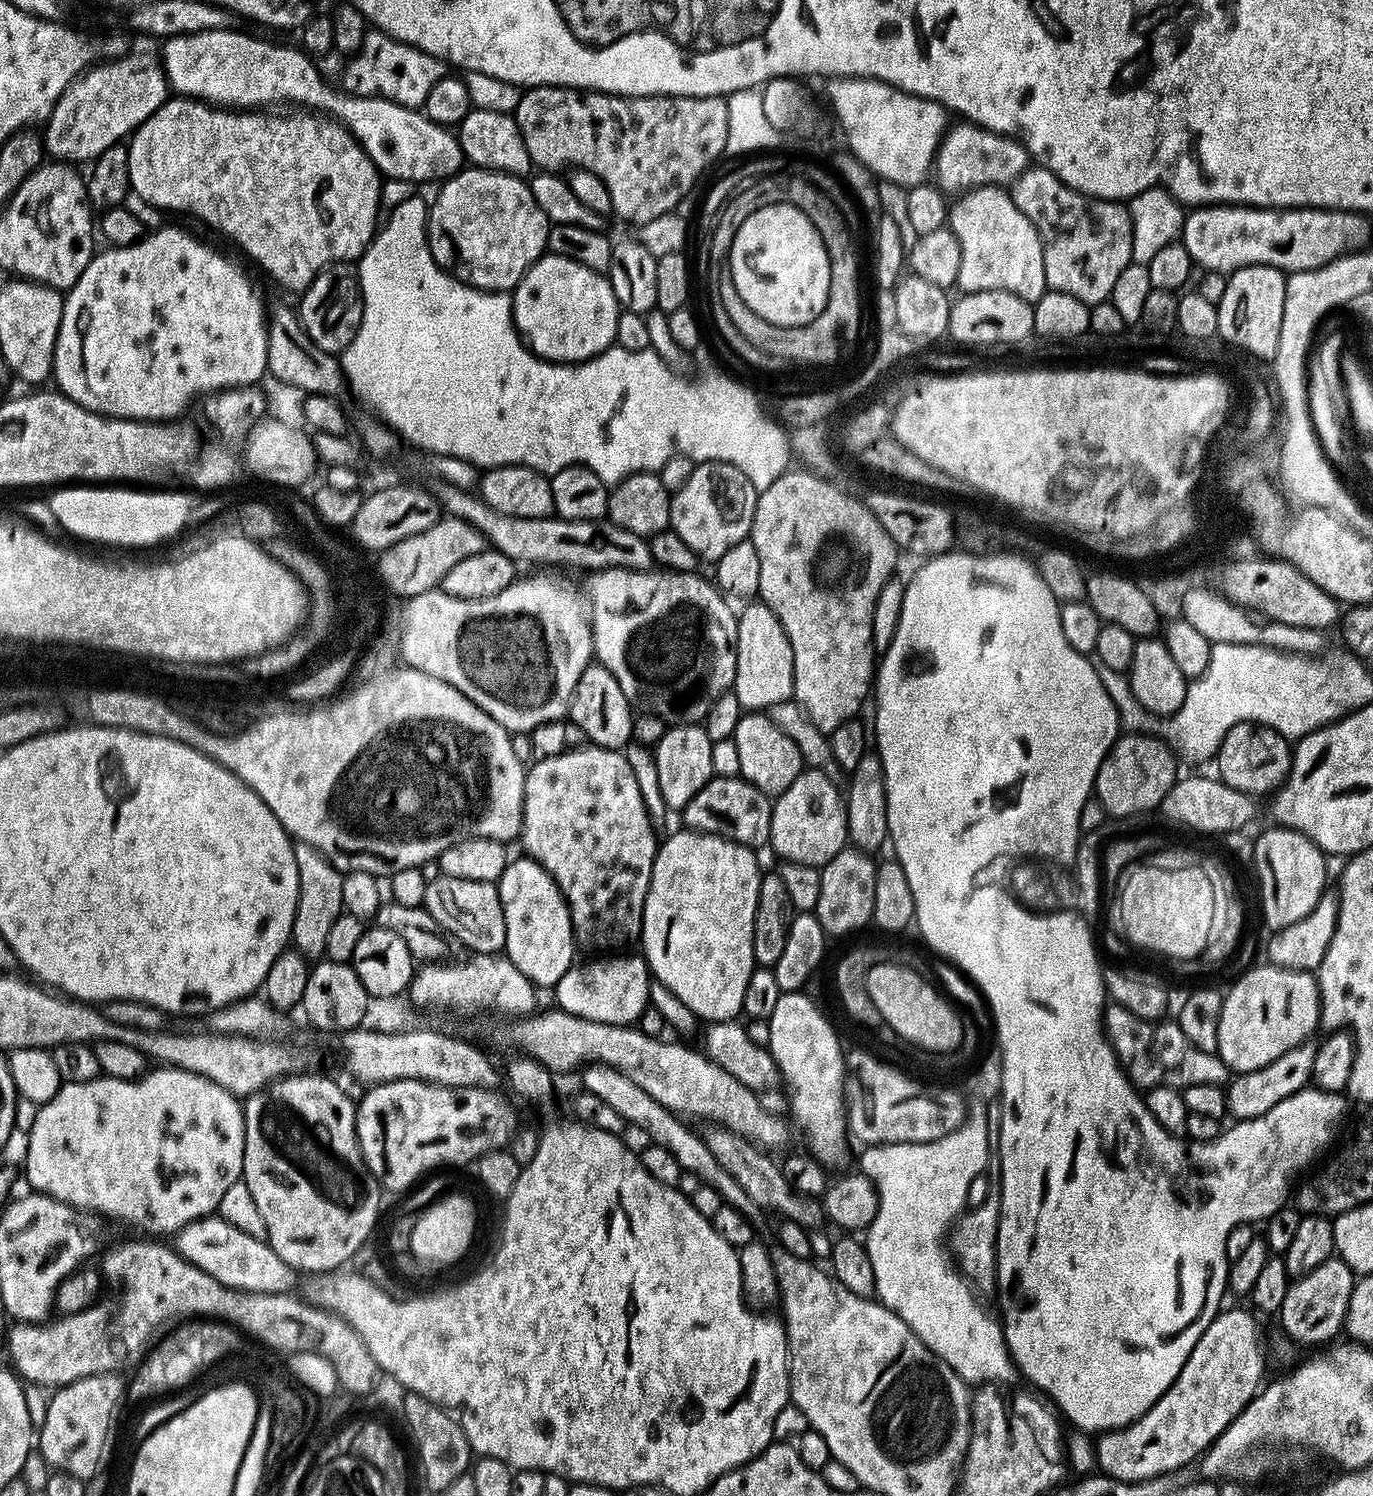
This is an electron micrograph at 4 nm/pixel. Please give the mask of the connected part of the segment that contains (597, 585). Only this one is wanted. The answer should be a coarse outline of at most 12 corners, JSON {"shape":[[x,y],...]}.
{"shape":[[696,572],[591,573],[592,651],[633,705],[700,724],[737,613]]}

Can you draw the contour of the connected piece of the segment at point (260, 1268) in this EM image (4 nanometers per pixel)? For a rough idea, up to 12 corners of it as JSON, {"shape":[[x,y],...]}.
{"shape":[[218,1214],[175,1233],[224,1288],[287,1292],[298,1279],[264,1240]]}

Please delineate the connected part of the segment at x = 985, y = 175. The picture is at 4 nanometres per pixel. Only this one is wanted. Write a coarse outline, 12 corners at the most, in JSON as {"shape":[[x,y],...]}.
{"shape":[[956,122],[936,151],[945,194],[1010,186],[1030,166],[1010,136]]}

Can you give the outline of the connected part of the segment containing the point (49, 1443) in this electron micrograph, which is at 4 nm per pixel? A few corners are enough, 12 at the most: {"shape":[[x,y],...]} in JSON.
{"shape":[[123,1375],[65,1384],[38,1424],[38,1456],[83,1480],[126,1400]]}

